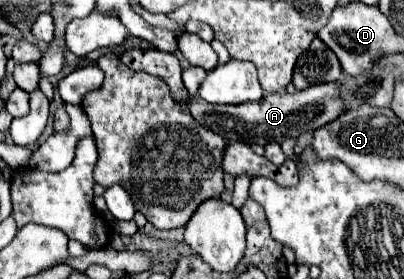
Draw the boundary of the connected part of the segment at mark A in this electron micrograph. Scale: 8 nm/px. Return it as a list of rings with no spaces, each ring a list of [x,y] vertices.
[[[317,84],[315,88],[307,88],[295,94],[267,94],[257,102],[243,104],[209,104],[199,96],[191,96],[187,100],[187,108],[191,116],[213,130],[215,134],[237,140],[245,144],[269,144],[283,142],[285,138],[297,138],[305,130],[317,130],[329,122],[333,122],[343,112],[343,102],[339,100],[339,84]]]

